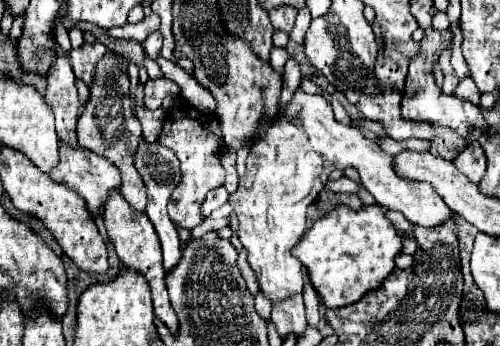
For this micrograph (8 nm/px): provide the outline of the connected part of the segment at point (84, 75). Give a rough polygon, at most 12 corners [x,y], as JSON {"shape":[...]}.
{"shape":[[83,43],[71,51],[75,77],[91,87],[97,63],[109,47]]}

